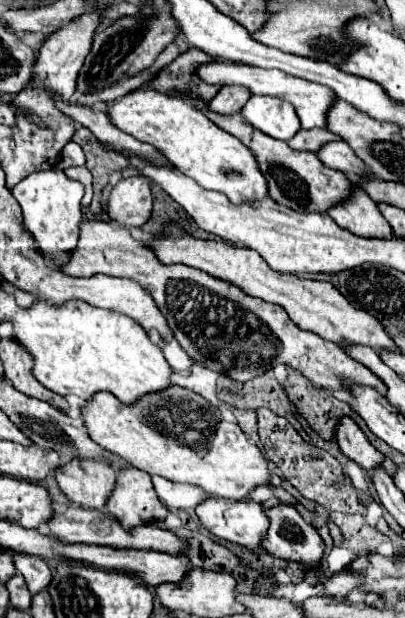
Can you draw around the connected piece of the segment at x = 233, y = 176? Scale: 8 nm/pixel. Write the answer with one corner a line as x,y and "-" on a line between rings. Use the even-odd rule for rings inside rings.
141,87
109,103
105,113
115,127
153,145
177,171
195,179
203,189
221,191
237,205
265,197
267,183
253,153
181,97
165,95
153,87

